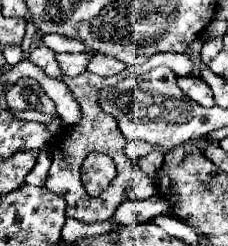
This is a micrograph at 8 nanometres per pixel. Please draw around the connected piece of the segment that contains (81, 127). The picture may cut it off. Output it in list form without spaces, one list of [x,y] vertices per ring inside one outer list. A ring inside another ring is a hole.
[[[86,73],[86,75],[78,75],[74,79],[62,75],[62,81],[70,87],[74,99],[78,101],[80,111],[82,111],[82,119],[76,125],[60,127],[56,131],[56,135],[52,135],[52,139],[48,141],[46,149],[52,155],[52,167],[50,167],[50,175],[48,175],[46,187],[50,191],[54,191],[56,195],[62,195],[66,199],[66,217],[74,217],[74,219],[86,221],[86,223],[106,221],[106,219],[110,219],[114,215],[118,205],[124,201],[124,191],[126,191],[126,187],[128,187],[128,183],[132,179],[132,173],[134,173],[134,165],[128,161],[126,151],[124,151],[128,141],[124,139],[122,131],[118,129],[116,119],[112,115],[104,113],[98,107],[98,93],[104,87],[114,85],[118,81],[118,75],[116,77],[98,77],[98,75]],[[92,151],[100,151],[100,153],[111,157],[116,163],[116,169],[118,169],[118,175],[116,175],[110,183],[110,187],[100,197],[90,197],[82,189],[82,181],[80,181],[80,165],[86,159],[86,155],[92,153]]]

